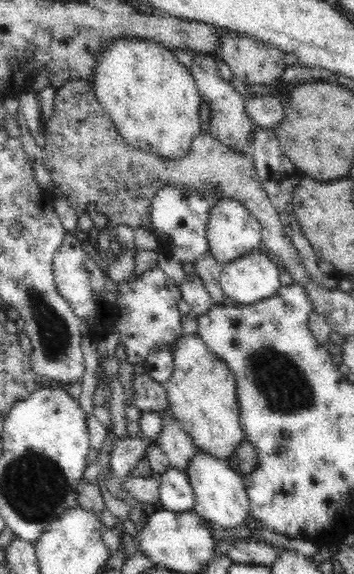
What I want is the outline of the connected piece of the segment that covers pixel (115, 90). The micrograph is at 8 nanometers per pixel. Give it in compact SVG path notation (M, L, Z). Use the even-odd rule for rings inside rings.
M119 38L99 56L91 85L124 141L164 161L188 158L192 142L206 131L198 115L203 99L191 70L176 59L172 50L148 39Z

